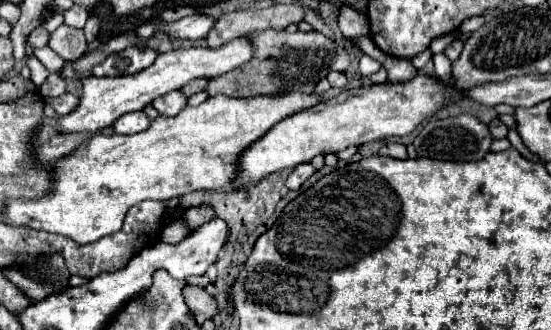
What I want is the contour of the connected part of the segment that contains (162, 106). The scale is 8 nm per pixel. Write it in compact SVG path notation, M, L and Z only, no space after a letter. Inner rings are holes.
M170 92L152 102L152 106L164 116L176 116L186 106L186 96L182 92Z

